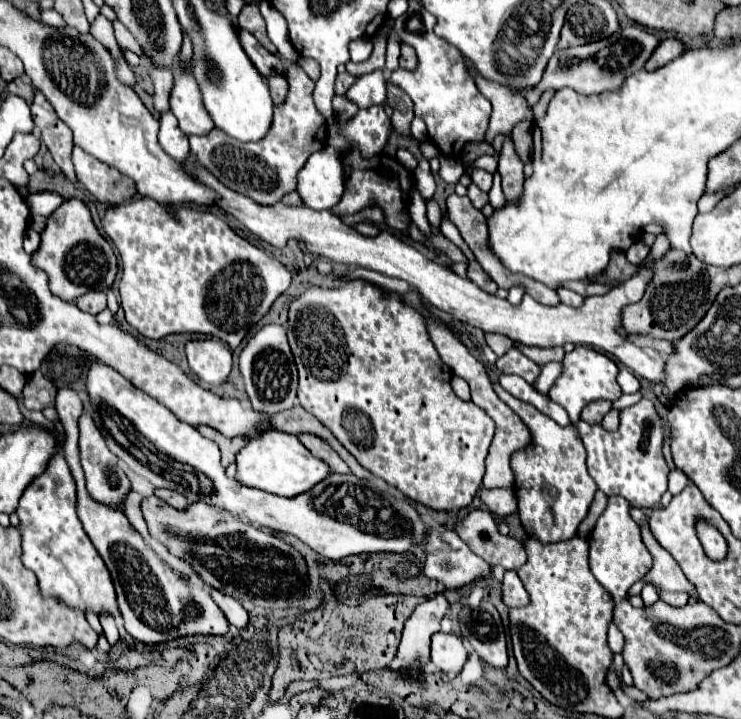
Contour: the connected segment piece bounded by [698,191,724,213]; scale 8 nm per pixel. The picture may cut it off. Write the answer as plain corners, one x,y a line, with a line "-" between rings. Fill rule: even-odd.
718,191
718,193
706,193
706,195
700,199
700,203
698,203
698,211
700,211
700,213
710,211
722,197
724,197
724,191

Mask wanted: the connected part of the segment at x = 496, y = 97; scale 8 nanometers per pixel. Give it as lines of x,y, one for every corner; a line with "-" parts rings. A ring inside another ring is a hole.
466,61
472,77
476,79
478,89
490,99
492,103
492,117
486,131
486,143
492,145
494,137
500,133
510,133
518,121
532,121
532,107
520,93
510,93
508,87
502,87
500,83
492,83
488,79
482,79
472,61

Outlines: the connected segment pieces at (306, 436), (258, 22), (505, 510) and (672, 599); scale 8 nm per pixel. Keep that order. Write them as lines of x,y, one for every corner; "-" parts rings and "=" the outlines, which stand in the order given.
300,433
298,439
302,441
302,445
306,445
306,449
308,449
312,455
316,455
316,457
322,459
322,461
326,461
334,473
350,473
348,465
340,459
340,455
338,455
322,437
312,435
312,433
=
248,3
248,5
242,9
242,13
238,15
238,27
250,31
250,33
260,41
262,47
266,47
270,53
276,53
274,43
272,43
272,41
268,39
268,35
266,35
266,25
264,25
264,19
262,19
260,9
258,9
256,3
=
482,489
480,499
492,513
500,517
506,517
516,511
516,497
512,489
=
660,589
660,597
662,597
662,601
666,601
674,607
684,607
690,601
688,593
670,593
670,591
664,591
664,589

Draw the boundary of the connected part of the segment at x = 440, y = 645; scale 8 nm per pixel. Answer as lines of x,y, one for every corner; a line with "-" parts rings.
434,633
430,657
432,657
432,663
440,671
458,673
468,659
468,651
460,637
450,635
450,633

